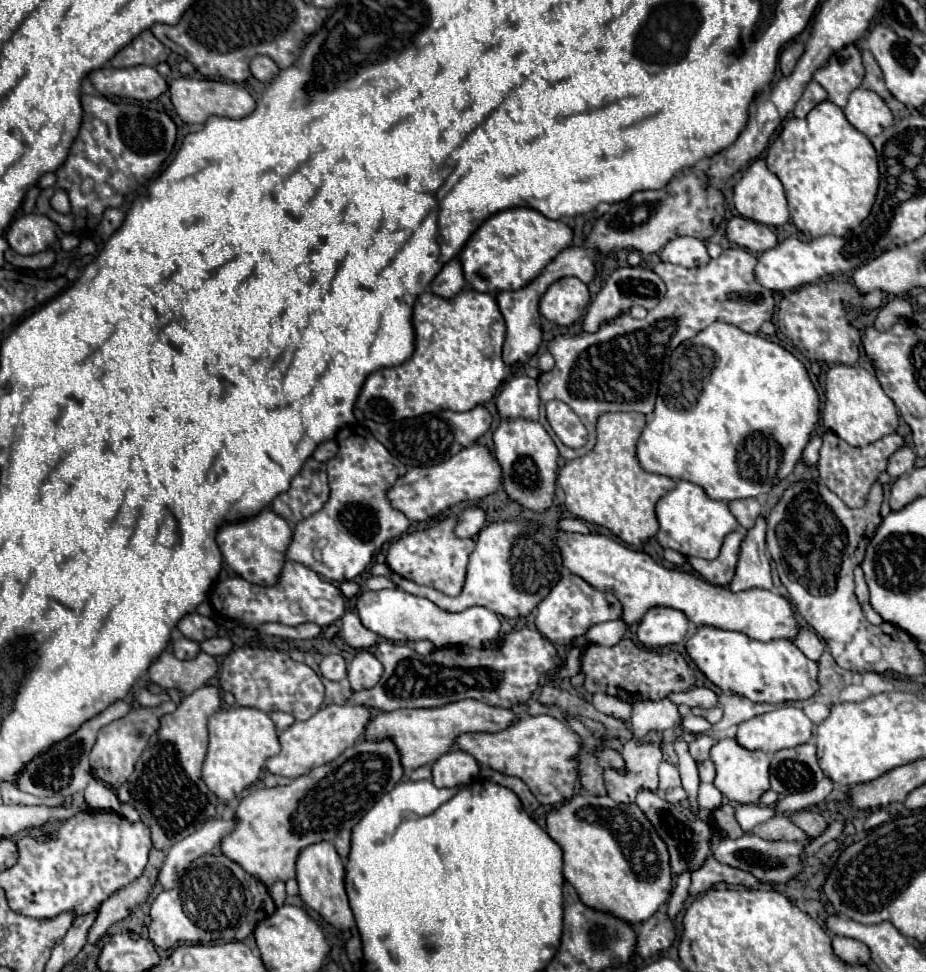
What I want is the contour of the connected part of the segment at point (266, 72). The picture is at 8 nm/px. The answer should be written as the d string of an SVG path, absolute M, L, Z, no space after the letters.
M255 56L251 60L251 74L259 82L271 82L277 72L279 72L279 68L277 68L277 64L269 56Z

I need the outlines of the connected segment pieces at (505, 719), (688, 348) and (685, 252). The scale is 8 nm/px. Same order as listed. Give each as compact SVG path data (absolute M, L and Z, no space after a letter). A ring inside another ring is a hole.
M459 700L439 708L427 710L395 710L375 716L365 732L367 740L379 740L379 736L395 738L399 752L403 752L403 768L413 770L425 764L433 764L439 756L447 754L455 746L455 738L467 732L501 732L513 726L519 716L513 710L489 706L477 700Z
M713 322L711 326L701 330L695 338L685 340L675 348L675 352L671 354L671 360L669 360L669 368L671 370L665 370L661 376L661 386L659 386L653 418L645 424L641 438L637 442L637 458L639 458L639 464L643 470L647 470L651 474L661 474L661 476L699 484L709 498L721 500L727 504L731 500L743 500L743 498L755 498L759 494L767 494L783 478L787 478L789 472L793 472L795 464L801 460L801 454L809 442L809 436L813 432L815 422L819 420L819 396L817 396L817 392L809 380L805 366L791 352L787 352L785 348L781 348L779 344L775 344L771 340L761 338L759 334L747 334L747 332L743 332L731 324Z
M679 236L663 248L661 260L691 268L691 266L707 264L711 260L711 256L707 254L707 246L703 240L697 240L691 236Z

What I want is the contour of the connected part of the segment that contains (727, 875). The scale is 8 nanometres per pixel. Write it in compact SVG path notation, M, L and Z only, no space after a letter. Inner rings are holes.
M713 854L707 856L707 860L703 862L703 866L697 868L691 874L691 878L693 878L691 888L689 888L689 894L691 896L703 894L703 892L707 892L711 886L715 886L719 882L741 884L741 886L747 886L747 888L757 888L761 884L761 880L755 878L751 872L745 872L745 870L739 870L739 868L733 868L733 866L727 866L727 864L721 864L721 862L715 860Z

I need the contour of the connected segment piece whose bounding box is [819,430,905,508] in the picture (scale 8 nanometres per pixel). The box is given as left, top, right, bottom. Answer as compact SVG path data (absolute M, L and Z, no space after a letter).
M827 430L823 434L823 446L821 446L821 452L819 452L819 478L849 508L861 508L861 506L867 504L867 494L871 490L871 484L887 468L889 458L903 446L905 446L905 440L897 432L887 434L881 440L873 442L865 448L855 448L855 446L849 446L845 440L841 440L831 430Z

